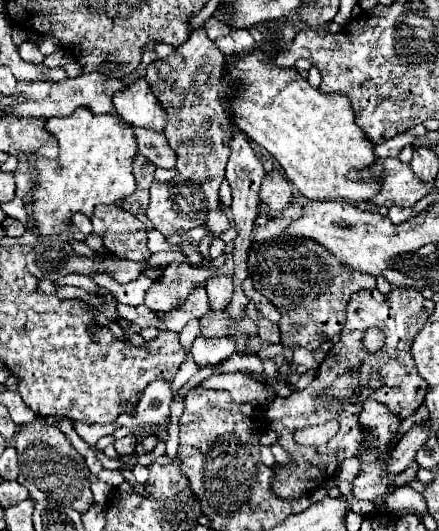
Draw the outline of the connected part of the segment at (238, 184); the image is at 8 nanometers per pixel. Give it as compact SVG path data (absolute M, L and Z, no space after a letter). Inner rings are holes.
M230 118L230 126L232 126L232 142L230 142L230 156L228 156L228 164L226 164L226 180L230 182L230 188L232 188L232 218L234 218L234 226L238 228L238 236L234 238L234 250L232 250L232 256L234 256L234 262L236 262L236 268L234 268L234 276L232 276L232 282L234 282L234 296L226 308L226 312L234 318L242 316L244 314L244 304L248 304L248 298L242 290L242 282L244 278L248 276L248 270L246 270L246 260L248 260L248 248L250 248L250 242L252 242L252 230L254 230L254 218L258 216L256 212L256 204L258 204L258 192L260 192L260 184L266 176L264 168L262 168L262 160L256 158L256 154L250 150L250 144L248 144L248 138L244 136L244 132L240 132L234 124L234 120Z

